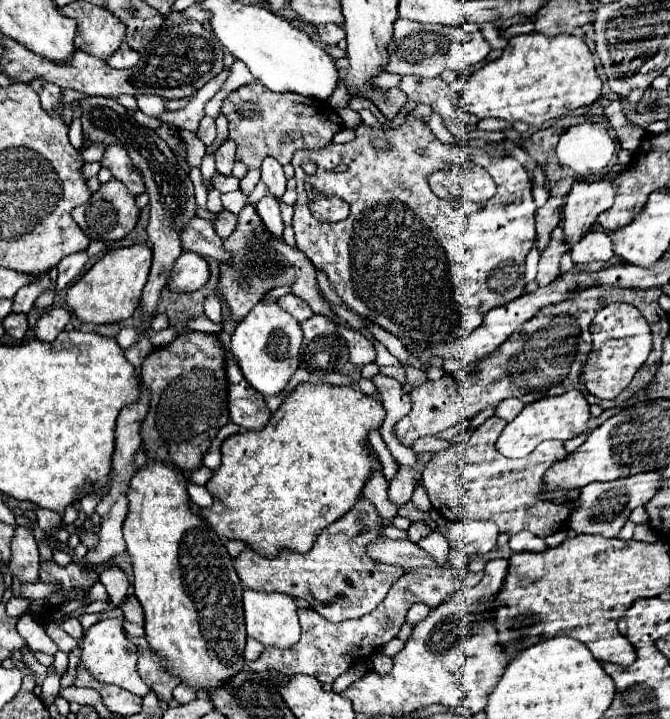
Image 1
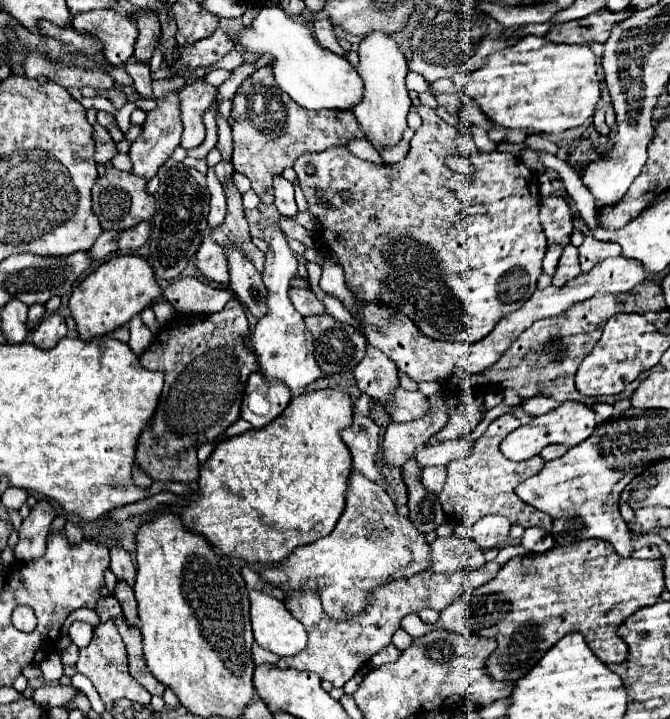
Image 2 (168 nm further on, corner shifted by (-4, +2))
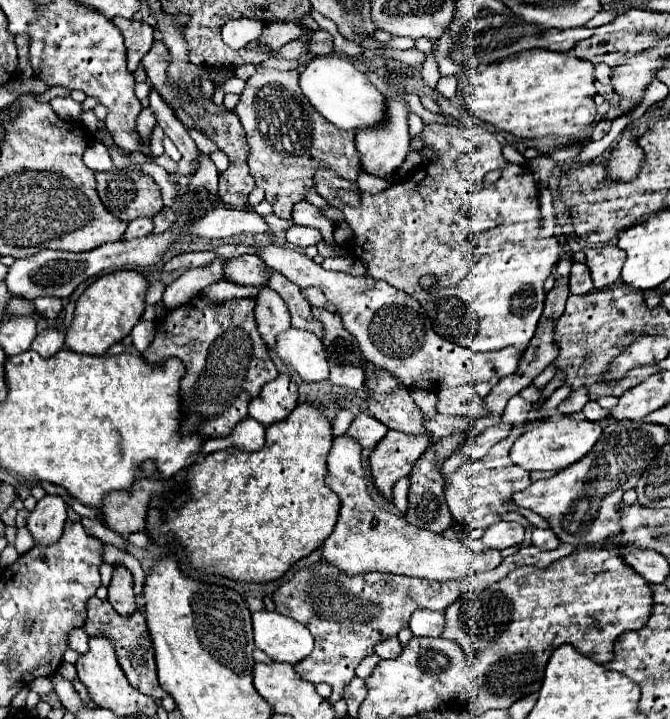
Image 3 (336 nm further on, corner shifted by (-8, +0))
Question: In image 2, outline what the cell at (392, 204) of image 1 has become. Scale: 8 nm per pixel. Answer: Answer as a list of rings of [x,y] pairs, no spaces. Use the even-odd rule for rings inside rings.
[[[419,106],[417,108],[423,124],[421,128],[415,132],[415,136],[411,138],[411,148],[409,148],[409,154],[397,162],[397,164],[373,164],[373,162],[367,162],[367,160],[361,160],[357,156],[353,156],[349,152],[347,146],[335,146],[331,150],[323,150],[319,154],[301,154],[297,160],[295,160],[295,172],[297,172],[297,178],[299,178],[299,186],[307,198],[307,204],[309,204],[309,214],[315,216],[317,220],[317,234],[319,234],[319,240],[321,240],[321,246],[331,254],[331,258],[335,258],[339,262],[339,266],[343,268],[345,272],[345,282],[349,288],[353,288],[353,292],[357,294],[359,300],[365,300],[365,302],[379,302],[383,306],[395,306],[401,310],[401,314],[405,314],[407,318],[411,318],[415,322],[415,326],[429,338],[435,338],[435,340],[447,340],[447,342],[467,342],[467,344],[473,344],[477,340],[481,340],[483,336],[487,336],[493,326],[499,322],[501,316],[517,310],[523,306],[523,302],[527,298],[531,298],[531,294],[535,292],[537,288],[537,278],[541,274],[541,260],[545,256],[545,248],[547,248],[547,242],[545,242],[545,234],[543,234],[543,228],[539,224],[539,190],[537,190],[537,176],[513,154],[509,152],[479,152],[473,138],[471,136],[463,136],[459,134],[451,124],[447,124],[445,120],[441,120],[437,116],[437,112],[429,106]],[[449,154],[461,154],[461,156],[467,156],[475,168],[475,172],[471,176],[465,176],[465,174],[459,174],[459,172],[453,172],[445,158]],[[305,164],[315,164],[315,174],[307,174],[305,172]],[[315,188],[321,188],[323,190],[323,198],[331,204],[331,208],[325,208],[321,202],[317,202],[317,194],[315,194]]]

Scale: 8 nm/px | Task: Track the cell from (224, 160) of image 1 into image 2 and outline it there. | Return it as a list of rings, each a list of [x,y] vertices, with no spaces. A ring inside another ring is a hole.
[[[233,174],[225,178],[223,184],[225,196],[227,196],[227,214],[225,220],[219,228],[213,228],[211,236],[217,244],[239,244],[237,248],[243,250],[243,254],[255,264],[255,268],[261,272],[263,270],[263,262],[265,262],[265,254],[253,246],[251,236],[249,236],[249,228],[247,228],[247,220],[245,220],[245,212],[243,212],[243,204],[241,204],[241,194],[235,188],[233,182]]]

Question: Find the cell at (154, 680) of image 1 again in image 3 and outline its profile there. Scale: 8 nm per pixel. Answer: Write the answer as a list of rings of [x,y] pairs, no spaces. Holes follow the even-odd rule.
[[[93,596],[87,604],[87,622],[85,622],[83,630],[91,638],[107,636],[109,640],[113,640],[117,662],[119,662],[121,670],[125,672],[125,676],[127,676],[127,680],[131,682],[133,688],[139,688],[141,694],[145,694],[153,700],[161,700],[161,698],[167,696],[167,692],[159,686],[159,680],[157,680],[155,652],[153,652],[151,634],[149,634],[147,622],[145,622],[145,614],[143,614],[141,608],[137,608],[137,612],[131,614],[131,616],[121,616],[121,614],[115,612],[115,608],[107,600],[99,600],[97,596]]]

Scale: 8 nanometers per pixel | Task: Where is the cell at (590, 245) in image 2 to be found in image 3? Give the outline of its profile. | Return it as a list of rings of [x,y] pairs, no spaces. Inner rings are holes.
[[[601,246],[585,250],[587,254],[587,266],[593,276],[595,290],[603,290],[609,286],[615,286],[621,282],[621,268],[625,260],[625,252],[617,246]]]

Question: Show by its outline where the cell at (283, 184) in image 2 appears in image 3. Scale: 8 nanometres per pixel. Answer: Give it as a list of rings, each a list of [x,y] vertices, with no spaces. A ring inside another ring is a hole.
[[[299,202],[293,208],[293,222],[301,224],[301,226],[311,226],[315,230],[321,232],[323,240],[333,242],[333,232],[335,232],[335,222],[327,216],[321,214],[319,208],[311,206],[309,202]]]

